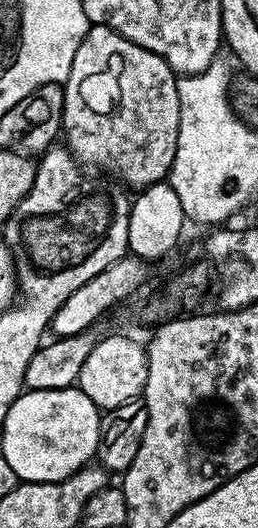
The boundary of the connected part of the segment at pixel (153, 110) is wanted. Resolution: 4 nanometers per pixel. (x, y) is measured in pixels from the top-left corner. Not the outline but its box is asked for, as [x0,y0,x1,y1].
[61,25,179,191]

